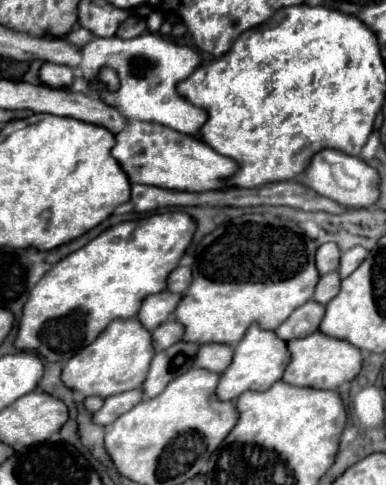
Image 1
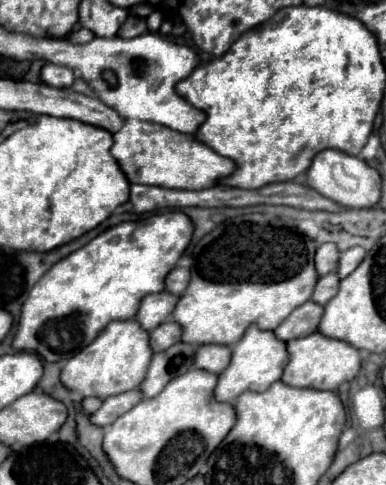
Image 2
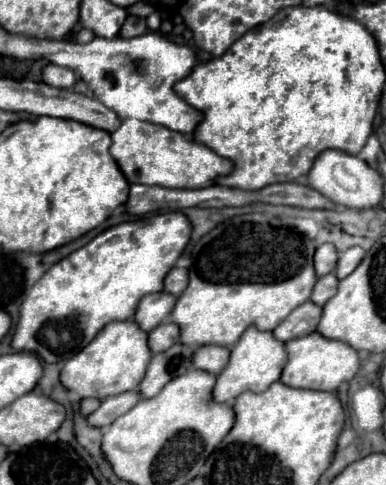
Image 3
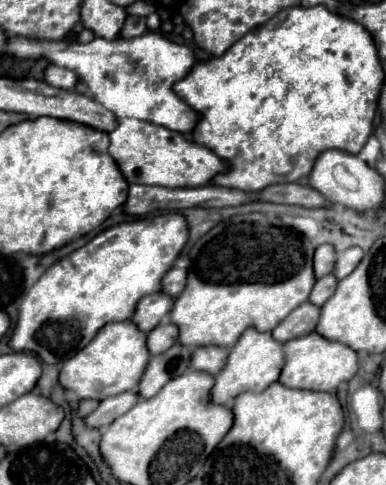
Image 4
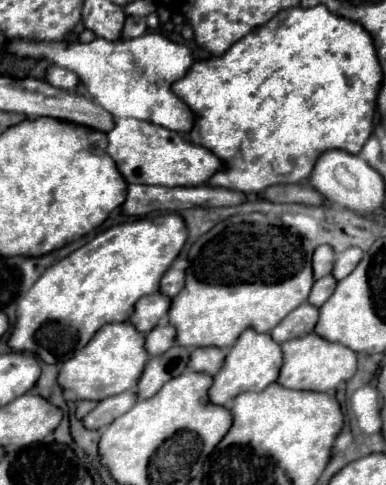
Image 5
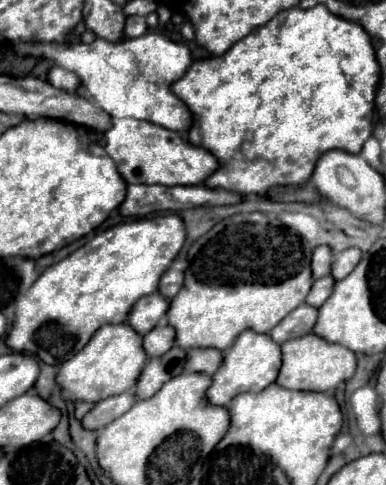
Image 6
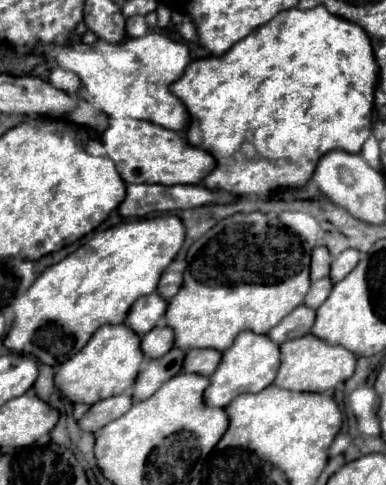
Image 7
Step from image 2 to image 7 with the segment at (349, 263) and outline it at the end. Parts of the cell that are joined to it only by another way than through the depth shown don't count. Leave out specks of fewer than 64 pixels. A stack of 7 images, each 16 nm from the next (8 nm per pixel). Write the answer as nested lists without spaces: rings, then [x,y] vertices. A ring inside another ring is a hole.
[[[348,248],[342,254],[336,256],[334,264],[332,264],[332,278],[338,282],[344,276],[348,276],[348,272],[352,272],[352,268],[356,268],[356,264],[360,262],[360,250],[356,248]]]

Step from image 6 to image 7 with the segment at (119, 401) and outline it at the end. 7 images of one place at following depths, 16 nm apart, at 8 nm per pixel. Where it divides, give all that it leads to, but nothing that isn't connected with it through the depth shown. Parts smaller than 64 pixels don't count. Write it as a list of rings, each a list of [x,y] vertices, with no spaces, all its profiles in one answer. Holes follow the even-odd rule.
[[[128,394],[100,400],[88,410],[88,414],[80,420],[80,424],[84,430],[96,432],[96,430],[104,428],[106,424],[110,424],[112,420],[120,418],[124,412],[128,412],[128,408],[132,408],[132,404],[134,404],[134,398]]]

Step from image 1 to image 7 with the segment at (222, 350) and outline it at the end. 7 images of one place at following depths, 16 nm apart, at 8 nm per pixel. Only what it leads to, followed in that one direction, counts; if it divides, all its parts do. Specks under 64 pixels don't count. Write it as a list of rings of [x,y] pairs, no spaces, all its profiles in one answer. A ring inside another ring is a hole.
[[[190,350],[184,362],[184,370],[186,372],[196,372],[196,374],[204,374],[204,376],[212,376],[212,372],[216,372],[216,368],[220,366],[220,350]]]

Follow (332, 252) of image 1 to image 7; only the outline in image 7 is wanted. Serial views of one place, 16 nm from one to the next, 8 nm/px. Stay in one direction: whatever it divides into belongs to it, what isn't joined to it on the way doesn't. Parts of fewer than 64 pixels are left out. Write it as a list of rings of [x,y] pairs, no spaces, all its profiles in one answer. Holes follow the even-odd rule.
[[[326,246],[314,248],[314,252],[312,252],[312,280],[328,276],[330,266],[332,266],[332,254],[328,252],[328,248]]]

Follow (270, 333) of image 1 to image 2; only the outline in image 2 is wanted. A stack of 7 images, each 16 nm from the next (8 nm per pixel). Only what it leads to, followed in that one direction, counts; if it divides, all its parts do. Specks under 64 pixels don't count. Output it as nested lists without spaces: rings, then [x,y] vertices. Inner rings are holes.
[[[256,324],[248,328],[248,332],[242,336],[242,340],[232,350],[230,366],[220,374],[218,386],[216,386],[216,400],[220,402],[234,402],[242,392],[264,392],[274,382],[282,378],[282,372],[288,364],[288,350],[286,342],[278,340],[274,332],[260,330]]]

